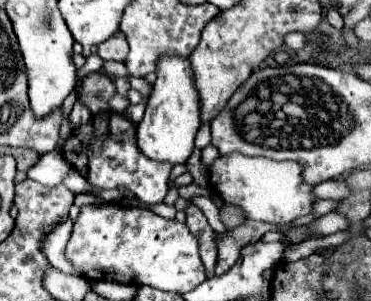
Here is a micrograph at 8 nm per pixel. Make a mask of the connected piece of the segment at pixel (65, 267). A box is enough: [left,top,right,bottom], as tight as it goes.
[43,217,73,273]

